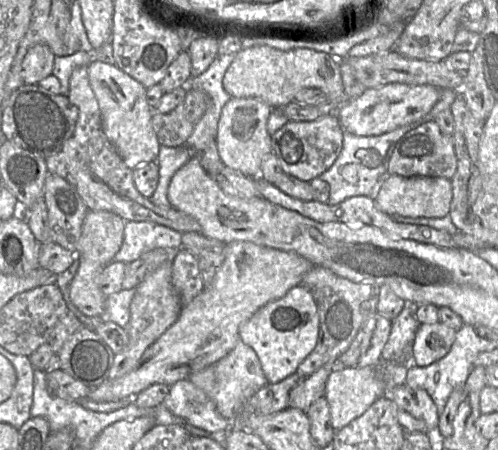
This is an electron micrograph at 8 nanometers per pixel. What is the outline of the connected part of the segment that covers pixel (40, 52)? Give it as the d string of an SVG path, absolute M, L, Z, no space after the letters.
M44 44L31 47L22 62L22 77L25 84L38 84L52 74L55 55Z

